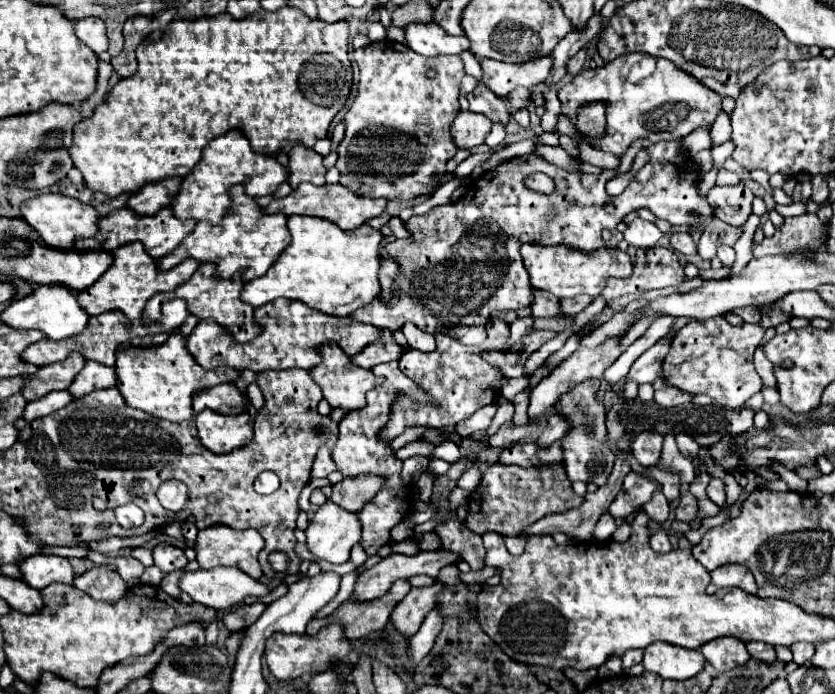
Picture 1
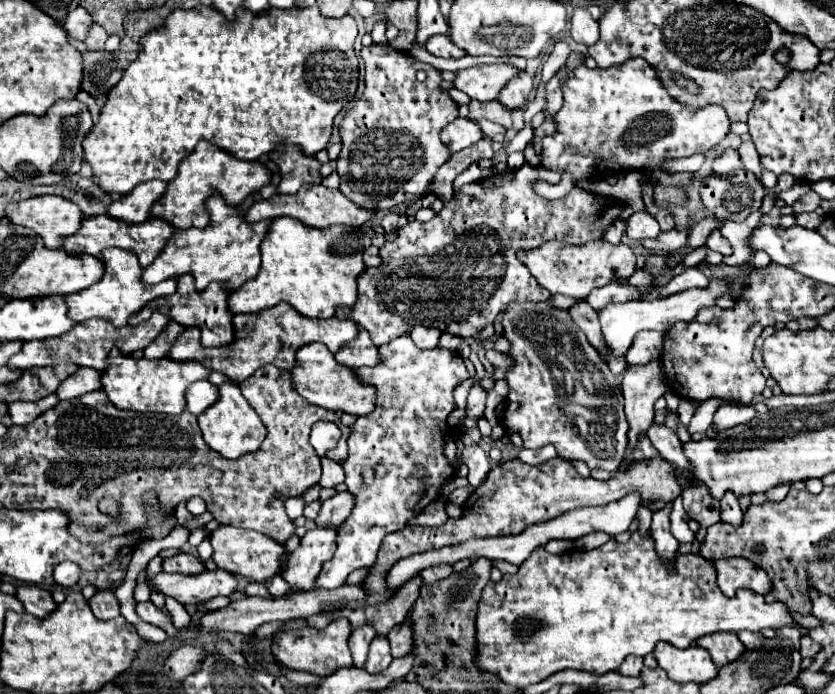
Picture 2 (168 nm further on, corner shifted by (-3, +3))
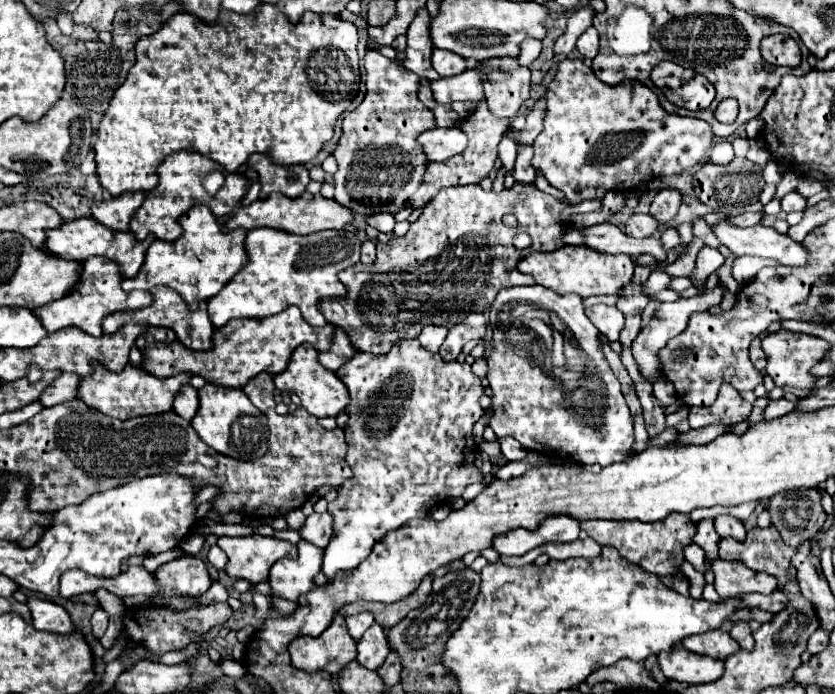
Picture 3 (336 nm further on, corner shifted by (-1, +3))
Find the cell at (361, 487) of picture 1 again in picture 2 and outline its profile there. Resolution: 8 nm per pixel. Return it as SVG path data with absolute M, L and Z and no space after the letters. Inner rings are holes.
M349 491L337 493L335 497L321 503L321 511L315 519L317 525L335 525L339 527L353 509L353 495Z

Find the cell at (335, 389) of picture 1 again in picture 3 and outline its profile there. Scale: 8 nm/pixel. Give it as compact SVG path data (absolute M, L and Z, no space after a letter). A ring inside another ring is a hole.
M299 345L293 351L287 369L275 375L273 381L279 391L295 391L301 399L301 405L315 417L337 417L351 403L345 383L333 371L325 369L319 363L319 351L315 351L311 345Z

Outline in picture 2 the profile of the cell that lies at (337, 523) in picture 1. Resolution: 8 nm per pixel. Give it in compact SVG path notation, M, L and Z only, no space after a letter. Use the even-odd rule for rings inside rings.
M313 527L313 531L305 533L301 545L289 555L279 573L293 591L309 591L315 587L315 577L323 563L335 553L335 537L337 531L333 527Z

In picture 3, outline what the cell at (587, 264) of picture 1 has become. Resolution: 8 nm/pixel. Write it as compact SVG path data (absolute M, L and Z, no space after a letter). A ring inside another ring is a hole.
M567 245L555 251L545 253L529 253L519 263L517 269L521 273L531 275L539 285L553 289L555 293L575 293L579 297L589 295L615 295L621 285L627 285L633 279L633 267L629 255L605 255L591 247Z

